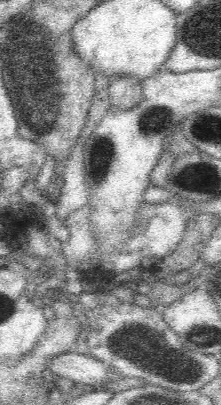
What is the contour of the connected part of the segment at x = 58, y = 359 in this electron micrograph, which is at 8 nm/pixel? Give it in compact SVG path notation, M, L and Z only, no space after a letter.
M67 352L61 356L55 356L49 364L47 374L55 374L57 378L67 378L71 382L75 382L75 386L93 386L93 388L101 388L107 378L117 378L117 374L113 374L107 366L103 366L101 360L93 358L93 356L81 356L77 352Z

